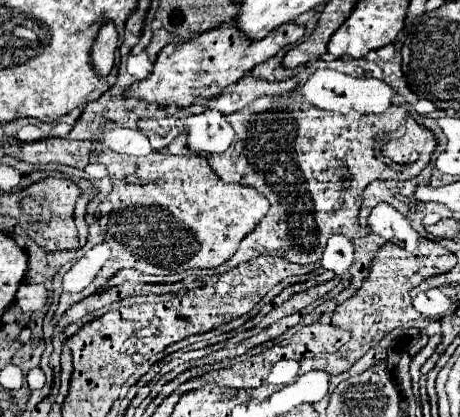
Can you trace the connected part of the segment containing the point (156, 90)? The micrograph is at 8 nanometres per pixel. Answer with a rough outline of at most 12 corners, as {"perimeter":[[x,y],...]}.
{"perimeter":[[232,24],[168,44],[126,90],[190,108],[304,36],[282,24],[248,40]]}

